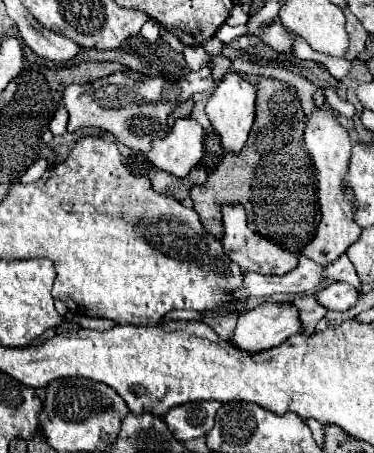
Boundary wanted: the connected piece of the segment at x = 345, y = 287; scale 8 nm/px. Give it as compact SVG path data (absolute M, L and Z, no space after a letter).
M330 283L326 289L314 295L320 305L334 311L348 311L358 301L358 293L348 283Z

